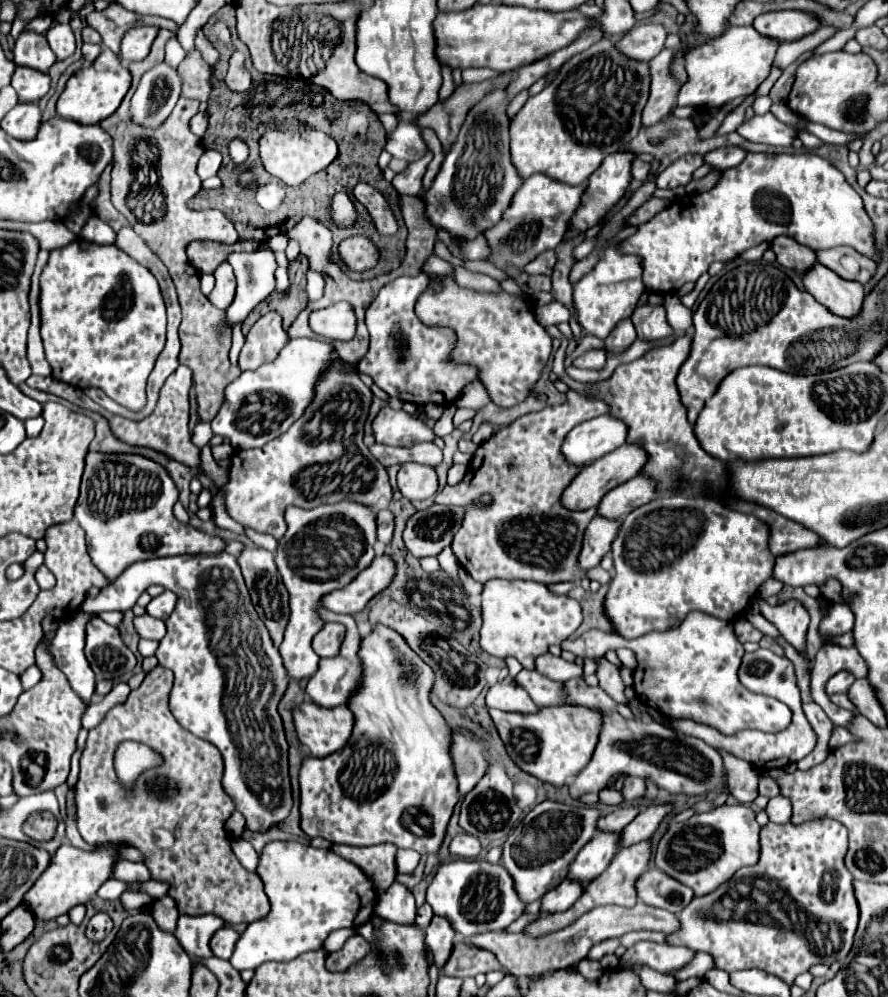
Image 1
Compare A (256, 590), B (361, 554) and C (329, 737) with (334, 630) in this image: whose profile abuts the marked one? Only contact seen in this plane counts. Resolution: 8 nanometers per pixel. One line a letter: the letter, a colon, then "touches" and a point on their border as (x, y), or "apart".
A: apart
B: touches (311, 642)
C: apart

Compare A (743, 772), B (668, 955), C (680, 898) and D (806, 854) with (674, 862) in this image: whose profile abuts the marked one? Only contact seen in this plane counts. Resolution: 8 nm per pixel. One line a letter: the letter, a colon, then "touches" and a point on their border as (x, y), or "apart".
A: touches (744, 803)
B: apart
C: touches (674, 878)
D: touches (738, 869)

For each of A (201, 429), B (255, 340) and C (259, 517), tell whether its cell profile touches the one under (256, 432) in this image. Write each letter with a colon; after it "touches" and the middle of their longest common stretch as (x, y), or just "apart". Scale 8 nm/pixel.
A: touches (211, 428)
B: touches (269, 360)
C: touches (297, 418)

